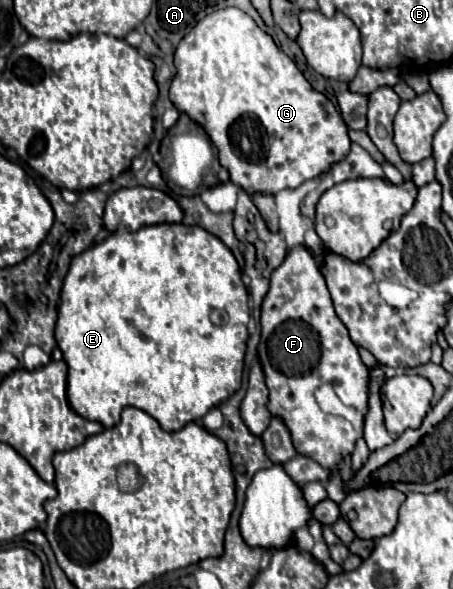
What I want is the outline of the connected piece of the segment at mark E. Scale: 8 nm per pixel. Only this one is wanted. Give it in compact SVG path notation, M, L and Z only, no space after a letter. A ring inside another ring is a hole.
M154 224L144 226L138 232L128 234L110 234L104 242L94 244L92 248L84 250L72 260L72 266L64 278L60 308L58 308L58 322L56 322L56 342L64 354L64 362L68 364L68 380L66 380L66 396L70 406L86 420L100 422L104 428L112 428L120 422L120 412L126 406L136 406L148 412L162 430L174 432L184 428L188 422L200 420L210 408L218 406L226 398L230 398L240 388L242 368L244 368L244 352L246 352L246 326L250 320L248 308L248 292L242 284L240 266L234 254L224 246L222 240L216 240L204 228L188 228L184 224ZM218 312L218 322L212 322L212 314Z

